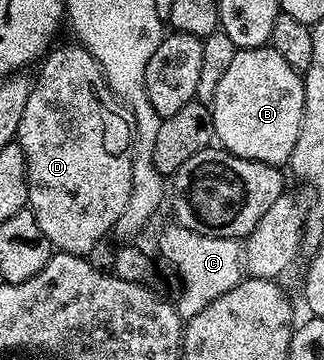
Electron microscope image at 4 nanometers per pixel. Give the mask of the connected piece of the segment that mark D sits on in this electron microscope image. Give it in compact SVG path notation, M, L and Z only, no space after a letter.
M70 41L66 47L60 45L54 46L40 60L39 68L41 72L36 72L33 81L33 92L31 97L27 97L27 106L23 108L23 117L19 121L16 142L23 149L25 160L27 161L27 181L29 182L29 206L28 210L32 211L35 221L39 221L39 229L47 237L47 241L57 251L66 251L69 255L90 254L89 250L104 237L105 234L112 232L117 226L119 217L123 217L123 209L127 209L127 197L131 197L131 173L133 172L133 156L135 154L135 128L129 110L125 104L116 98L112 91L109 90L109 83L105 80L103 69L87 49Z

